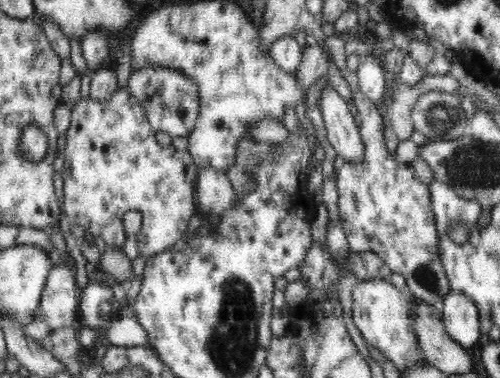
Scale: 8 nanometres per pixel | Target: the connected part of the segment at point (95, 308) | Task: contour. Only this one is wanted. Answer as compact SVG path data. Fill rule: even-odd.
M90 283L79 294L80 323L90 328L106 328L112 321L112 288L107 283Z

